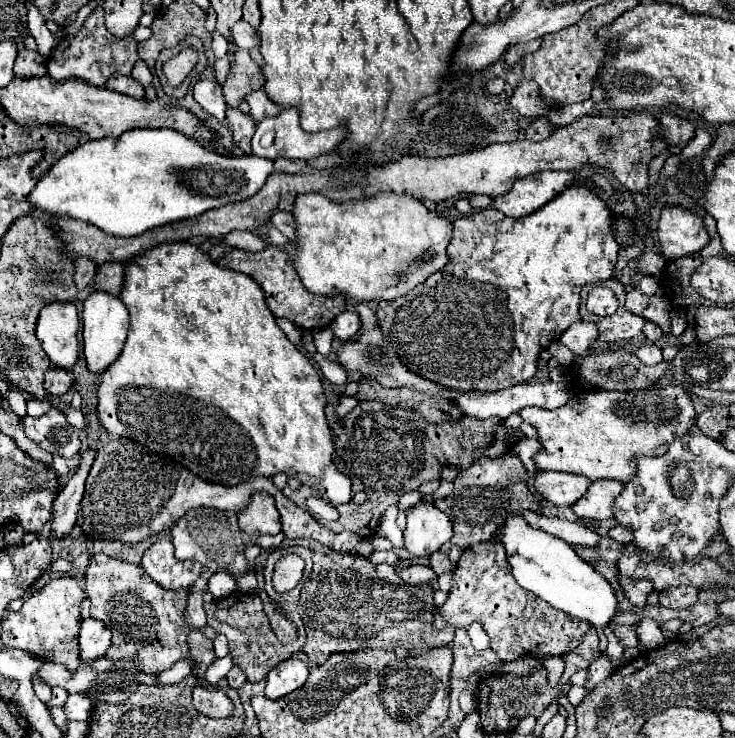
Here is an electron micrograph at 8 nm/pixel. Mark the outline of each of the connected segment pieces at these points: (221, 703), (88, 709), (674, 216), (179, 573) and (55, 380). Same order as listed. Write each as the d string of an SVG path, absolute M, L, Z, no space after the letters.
M200 683L192 693L192 703L200 713L206 713L208 717L228 717L234 709L232 701L222 691L208 691Z
M68 695L62 709L68 721L88 721L92 715L92 701L88 695Z
M678 205L664 207L658 221L658 241L668 261L698 253L708 243L708 233L700 215Z
M162 537L158 539L142 557L144 571L160 585L172 591L190 589L202 573L198 561L178 561L174 557L172 541Z
M48 369L44 375L44 387L54 397L68 393L72 383L74 383L74 379L66 369Z

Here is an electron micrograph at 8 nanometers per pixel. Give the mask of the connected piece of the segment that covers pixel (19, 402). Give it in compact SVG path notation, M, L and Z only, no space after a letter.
M10 391L10 393L6 395L6 399L8 399L8 403L10 403L10 409L12 409L18 417L24 417L24 415L26 415L26 399L24 399L24 395L22 395L20 391Z

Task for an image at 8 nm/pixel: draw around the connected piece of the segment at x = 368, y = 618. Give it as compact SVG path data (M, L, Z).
M300 539L300 545L308 547L312 551L312 573L308 581L300 589L300 601L298 601L298 613L304 621L306 629L306 643L302 651L308 655L312 665L322 665L326 657L342 651L360 651L360 649L386 649L392 651L394 647L402 649L434 649L434 647L444 647L452 643L454 639L454 629L446 627L442 631L436 631L432 627L434 619L434 589L424 583L424 585L410 585L402 581L396 571L386 565L372 565L366 557L352 555L352 553L338 553L328 547L322 547L320 543L312 539Z

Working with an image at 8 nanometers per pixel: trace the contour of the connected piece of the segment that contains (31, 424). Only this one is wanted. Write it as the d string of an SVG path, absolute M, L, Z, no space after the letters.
M52 407L38 419L26 415L22 425L26 437L50 453L58 453L64 459L72 459L80 453L80 437L68 425L64 413L58 407Z

